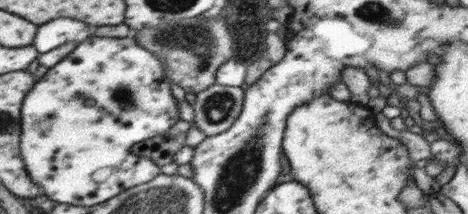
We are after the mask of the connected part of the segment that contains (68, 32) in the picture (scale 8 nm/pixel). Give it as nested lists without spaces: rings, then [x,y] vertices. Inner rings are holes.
[[[60,17],[60,19],[52,19],[44,25],[38,25],[38,33],[34,39],[34,47],[40,53],[52,51],[56,47],[60,47],[62,43],[82,43],[84,39],[88,39],[92,33],[90,25],[76,21],[76,19],[68,19],[68,17]]]

